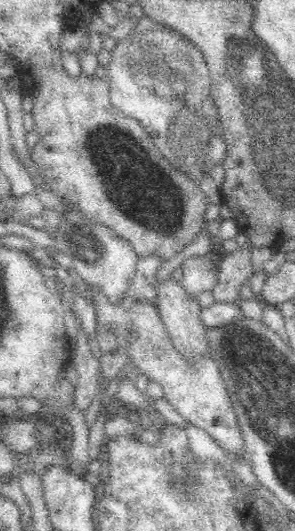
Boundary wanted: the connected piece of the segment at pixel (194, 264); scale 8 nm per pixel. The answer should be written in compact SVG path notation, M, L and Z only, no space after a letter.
M205 256L192 257L183 263L183 276L180 281L184 289L197 298L204 291L212 290L217 280L217 265L212 264Z

